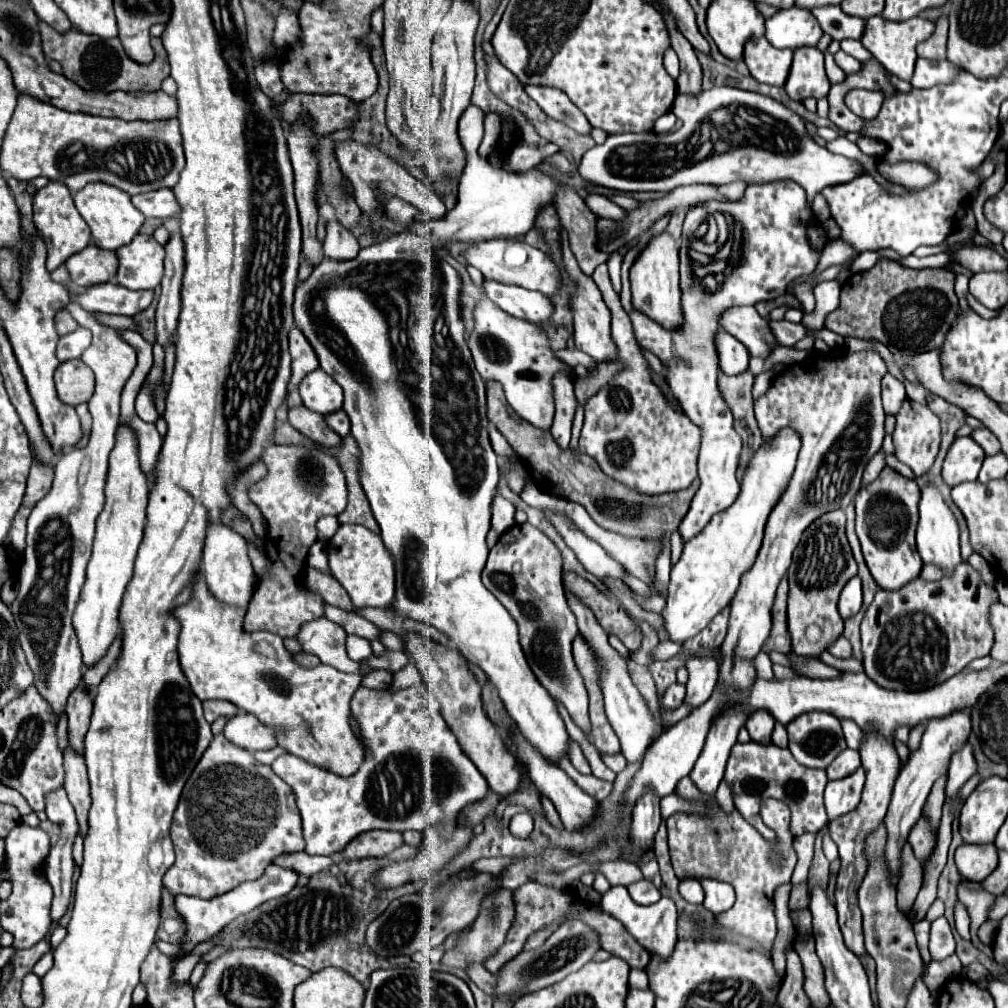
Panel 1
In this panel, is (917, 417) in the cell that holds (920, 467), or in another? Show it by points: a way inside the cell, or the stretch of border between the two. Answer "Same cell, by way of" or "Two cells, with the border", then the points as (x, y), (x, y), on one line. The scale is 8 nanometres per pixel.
Same cell, by way of (917, 443)

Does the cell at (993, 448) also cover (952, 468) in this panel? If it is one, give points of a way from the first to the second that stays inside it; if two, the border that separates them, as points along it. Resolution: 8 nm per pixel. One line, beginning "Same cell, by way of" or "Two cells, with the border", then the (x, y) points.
Two cells, with the border (970, 436), (971, 438), (973, 438), (973, 440), (975, 440), (975, 442), (978, 442), (983, 447), (983, 450), (985, 451), (986, 455)

